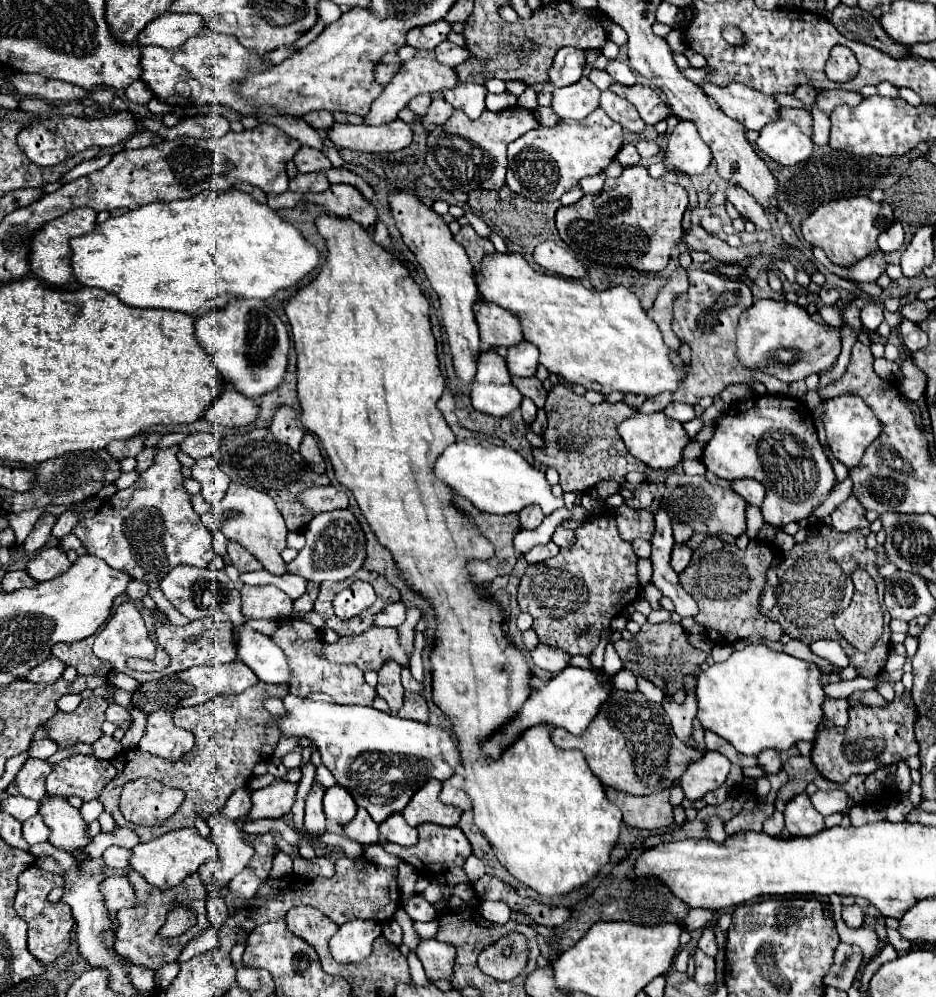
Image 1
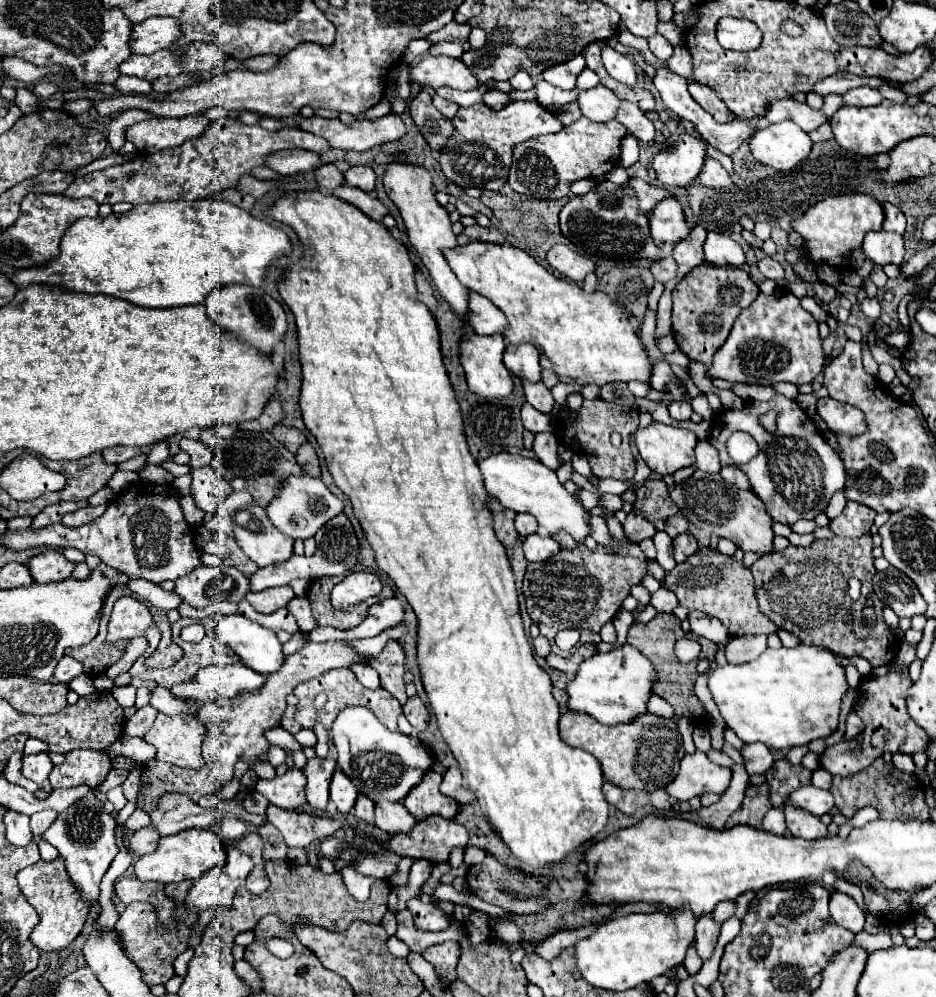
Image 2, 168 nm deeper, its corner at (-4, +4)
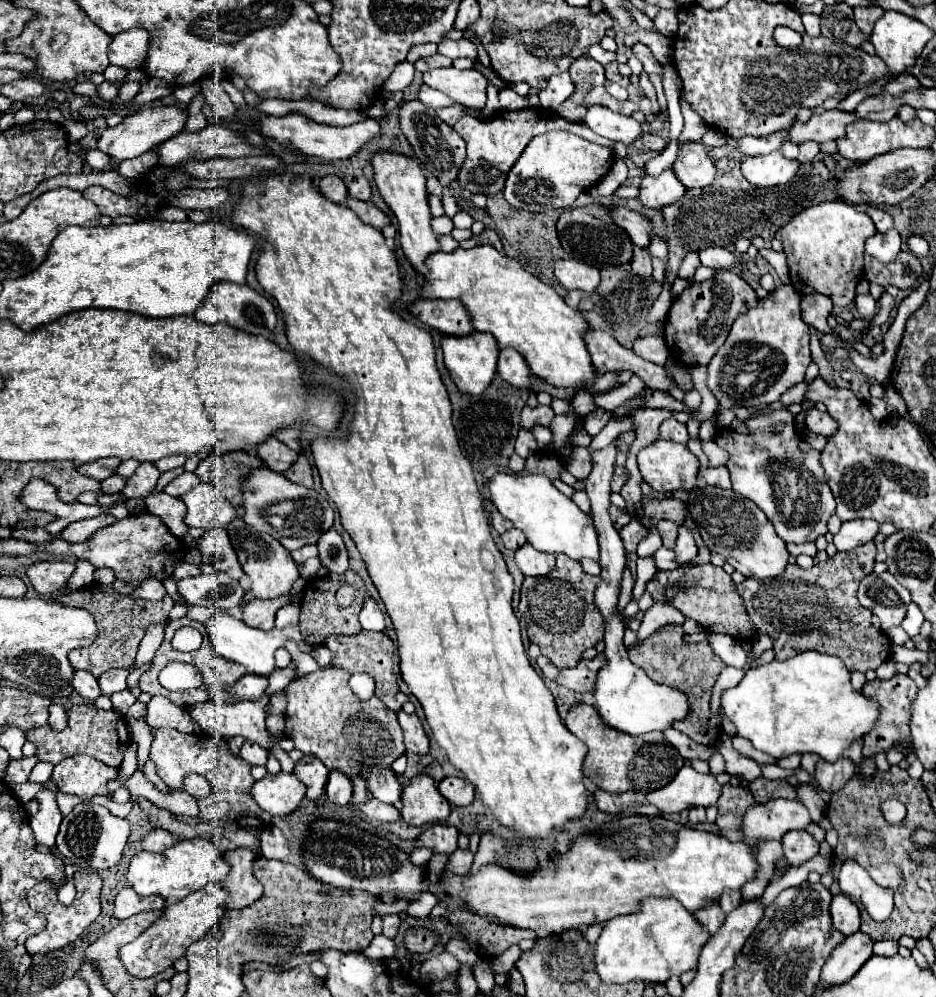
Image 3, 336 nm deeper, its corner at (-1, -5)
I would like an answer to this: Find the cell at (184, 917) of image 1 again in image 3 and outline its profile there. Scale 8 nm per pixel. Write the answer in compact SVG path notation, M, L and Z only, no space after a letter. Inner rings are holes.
M130 886L120 890L114 900L114 916L118 920L130 918L142 910L152 910L152 908L164 908L164 898L162 896L138 896Z

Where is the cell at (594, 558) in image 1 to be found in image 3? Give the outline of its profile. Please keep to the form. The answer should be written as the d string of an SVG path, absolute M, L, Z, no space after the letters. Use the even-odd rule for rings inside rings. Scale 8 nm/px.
M564 554L556 558L556 570L546 576L530 576L522 584L520 614L526 620L526 632L532 642L542 650L542 656L558 668L576 666L586 648L596 648L604 640L604 616L594 604L596 586L600 576L584 574L584 578L572 578L572 560Z

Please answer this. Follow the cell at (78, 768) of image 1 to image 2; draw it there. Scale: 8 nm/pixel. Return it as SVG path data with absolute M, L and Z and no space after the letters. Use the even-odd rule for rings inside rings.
M75 749L65 755L61 765L55 765L49 773L51 787L77 787L87 785L95 789L101 781L105 781L111 771L111 759L107 751L89 751Z

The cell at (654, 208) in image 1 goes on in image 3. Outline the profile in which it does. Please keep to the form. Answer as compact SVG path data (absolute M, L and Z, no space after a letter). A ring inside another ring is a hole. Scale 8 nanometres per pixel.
M592 206L568 208L558 218L558 238L562 248L574 258L594 266L600 264L628 264L634 256L634 244L630 236L608 216L594 216Z

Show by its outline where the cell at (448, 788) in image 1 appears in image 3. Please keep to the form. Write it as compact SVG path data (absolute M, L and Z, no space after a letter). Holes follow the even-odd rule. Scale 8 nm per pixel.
M456 776L444 778L438 784L438 790L452 806L468 806L474 800L474 786L470 786L470 782Z

